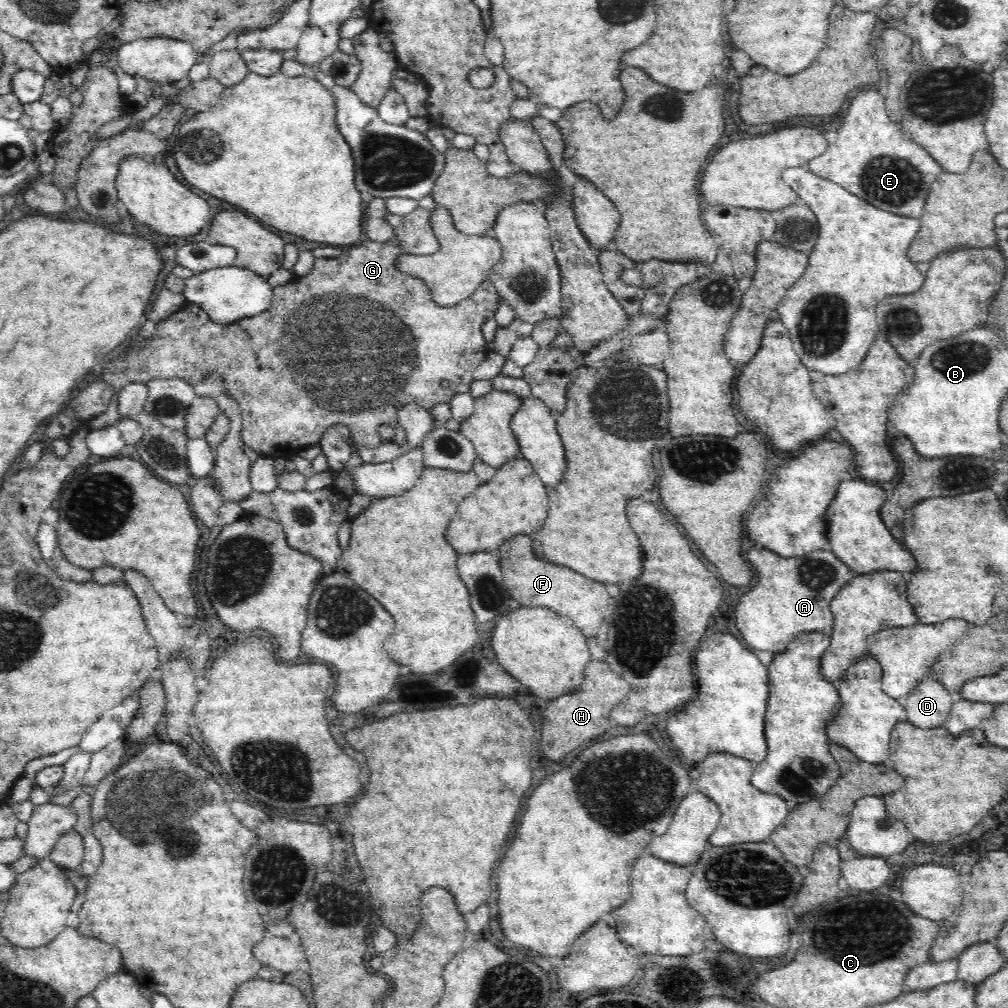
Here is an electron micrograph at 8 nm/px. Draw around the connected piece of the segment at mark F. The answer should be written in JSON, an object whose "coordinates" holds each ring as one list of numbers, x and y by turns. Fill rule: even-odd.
{"coordinates":[[524,534,509,538,500,546,498,552,504,584,514,600,524,607,544,606,560,615,574,620,584,636,596,636,600,624,606,618,608,600,610,596,600,582,591,578,584,578,583,574,576,574,566,566,556,566,540,559,534,554,532,540]]}

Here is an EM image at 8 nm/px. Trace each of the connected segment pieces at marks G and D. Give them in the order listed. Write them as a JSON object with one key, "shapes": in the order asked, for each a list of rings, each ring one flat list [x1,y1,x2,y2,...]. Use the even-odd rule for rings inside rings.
{"shapes":[[[418,207,404,216,388,213,387,221,393,226,395,238,401,240,401,247,369,238,350,250,342,251,340,256,317,258,306,276,274,288,273,304,268,310,243,318,232,326,212,323,200,306,186,302,178,312,157,322,156,333,150,339,134,336,126,357,118,357,106,366,101,380,113,386,114,396,107,411,88,419,88,428,96,430,117,424,121,419,117,412,119,392,126,385,147,383,156,378,179,378,193,387,200,381,220,381,220,385,224,385,224,393,228,393,240,409,245,446,253,448,260,456,286,459,292,456,294,448,318,444,327,428,346,426,351,438,351,456,346,466,336,471,332,484,351,497,358,489,355,486,355,468,366,463,359,450,383,443,378,436,378,427,384,423,391,424,396,429,393,442,407,442,406,431,398,423,398,408,415,403,430,409,451,401,458,386,470,385,474,381,476,367,490,352,484,337,484,325,495,318,501,301,492,282,485,281,473,296,460,304,440,306,434,302,428,284,397,270,396,259,401,254,431,255,440,250,431,225,431,212]],[[926,677,902,701,907,712,907,721,921,729,944,726,950,709,956,701,952,694,936,678]]]}

